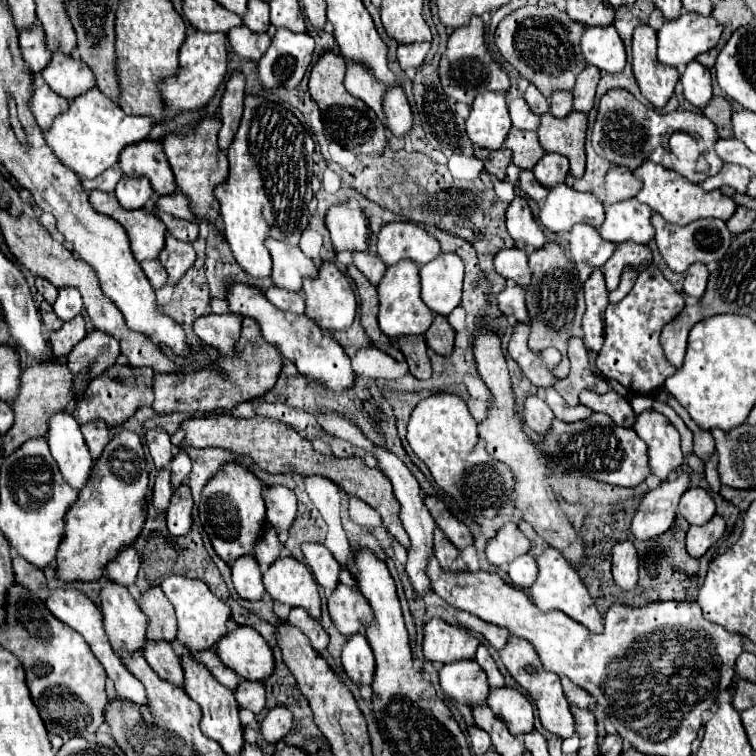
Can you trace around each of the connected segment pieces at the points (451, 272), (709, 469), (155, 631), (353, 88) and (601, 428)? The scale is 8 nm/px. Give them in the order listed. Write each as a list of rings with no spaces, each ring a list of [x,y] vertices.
[[[441,253],[419,269],[421,299],[435,315],[449,315],[461,303],[463,261],[455,253]]]
[[[713,455],[707,463],[705,463],[705,479],[709,483],[709,487],[713,491],[719,491],[721,487],[721,481],[719,481],[719,475],[717,475],[717,455]]]
[[[149,587],[137,599],[141,611],[147,615],[147,639],[149,641],[173,641],[177,633],[177,621],[173,617],[173,605],[159,587]]]
[[[347,65],[347,75],[345,75],[345,89],[361,99],[365,105],[369,105],[379,117],[383,117],[383,97],[387,93],[385,85],[379,85],[373,81],[373,77],[361,67],[361,65]]]
[[[593,413],[589,419],[575,423],[553,419],[549,433],[541,437],[541,451],[557,469],[569,471],[577,479],[593,477],[595,481],[617,487],[635,487],[649,475],[645,441],[641,441],[633,429],[615,425],[611,417],[603,413]]]

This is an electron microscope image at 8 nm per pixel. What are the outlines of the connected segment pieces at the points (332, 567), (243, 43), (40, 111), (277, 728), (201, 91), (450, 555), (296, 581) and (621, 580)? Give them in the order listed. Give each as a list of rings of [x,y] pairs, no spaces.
[[[303,543],[301,551],[305,555],[307,565],[311,567],[315,579],[319,585],[323,585],[327,591],[333,591],[339,577],[339,563],[331,555],[331,551],[323,543]]]
[[[245,25],[233,27],[227,33],[227,37],[229,37],[229,45],[231,45],[233,53],[237,53],[243,59],[255,61],[255,63],[263,57],[272,40],[267,32],[253,33]]]
[[[43,85],[39,89],[33,91],[31,101],[29,101],[29,109],[33,113],[33,117],[37,119],[37,125],[47,131],[53,123],[53,119],[63,113],[69,107],[69,101],[59,97],[57,93],[51,91],[49,85]]]
[[[285,707],[271,709],[261,723],[261,733],[263,733],[265,741],[267,743],[281,741],[287,735],[287,731],[291,729],[291,721],[293,721],[293,717],[291,717],[289,709],[285,709]]]
[[[195,31],[185,39],[179,49],[179,73],[173,79],[161,83],[161,95],[169,105],[169,113],[175,115],[179,111],[191,111],[207,105],[207,101],[217,93],[223,77],[227,73],[227,45],[225,33],[205,33]]]
[[[435,529],[435,557],[437,557],[439,565],[441,565],[447,573],[467,571],[467,565],[465,565],[465,561],[459,557],[457,547],[449,543],[449,539],[441,533],[441,529]]]
[[[293,557],[277,559],[263,573],[265,591],[273,597],[273,601],[285,603],[289,607],[303,607],[309,617],[321,621],[321,599],[317,591],[317,583],[303,563]]]
[[[631,541],[617,543],[611,553],[613,561],[613,579],[623,591],[631,591],[637,587],[637,551]]]

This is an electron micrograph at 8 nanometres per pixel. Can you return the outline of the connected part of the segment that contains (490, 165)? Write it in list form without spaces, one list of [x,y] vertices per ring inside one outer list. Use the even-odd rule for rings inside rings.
[[[475,149],[475,157],[485,163],[485,171],[497,179],[505,179],[505,169],[511,163],[511,153],[509,149],[499,149],[499,151],[489,151],[489,149]]]

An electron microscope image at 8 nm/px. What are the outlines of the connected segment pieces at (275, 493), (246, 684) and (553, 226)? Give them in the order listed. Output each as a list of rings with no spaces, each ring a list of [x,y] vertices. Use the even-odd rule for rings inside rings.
[[[283,485],[263,489],[263,499],[267,507],[267,523],[281,535],[291,529],[297,517],[295,493]]]
[[[239,679],[237,687],[235,687],[235,701],[243,709],[259,713],[265,705],[265,687],[263,687],[263,683]]]
[[[567,185],[549,191],[539,209],[539,221],[553,233],[567,233],[575,223],[587,223],[599,229],[605,219],[605,207],[593,193],[581,193]]]

